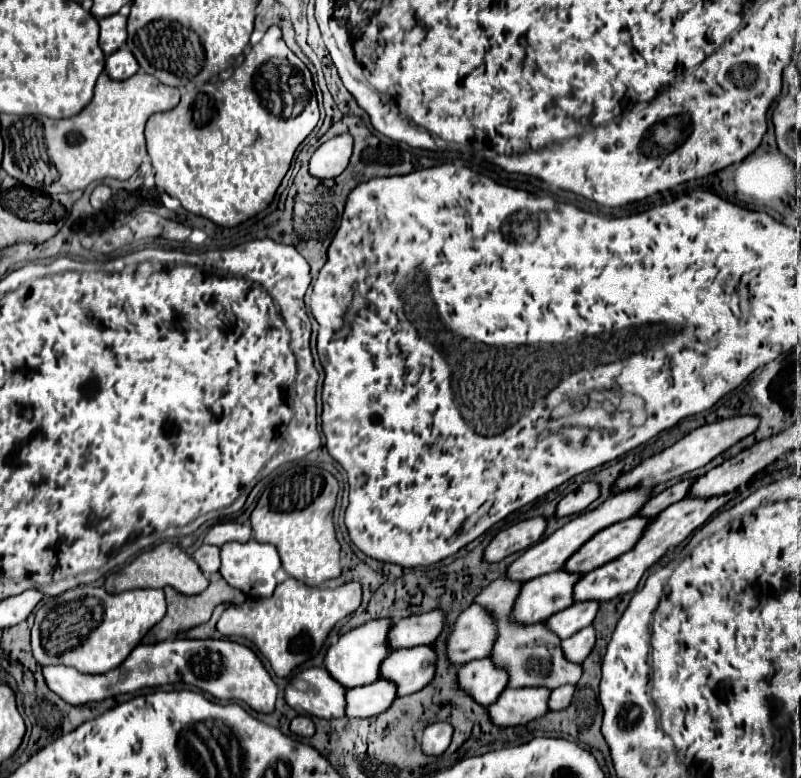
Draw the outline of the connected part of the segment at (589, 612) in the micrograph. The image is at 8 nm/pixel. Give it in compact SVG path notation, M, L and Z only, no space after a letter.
M585 600L585 602L575 602L573 606L553 614L553 618L549 618L549 628L559 636L559 638L569 638L575 632L579 632L581 628L593 624L595 616L599 610L599 602L595 600Z

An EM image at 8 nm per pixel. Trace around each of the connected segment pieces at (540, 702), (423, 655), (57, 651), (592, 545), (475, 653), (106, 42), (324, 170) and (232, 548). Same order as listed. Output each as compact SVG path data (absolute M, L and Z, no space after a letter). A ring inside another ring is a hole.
M509 688L489 706L491 720L497 726L527 724L549 710L549 688Z
M433 646L401 648L387 656L381 666L381 678L397 684L397 694L419 692L433 680L437 652Z
M77 586L55 598L43 598L31 630L33 656L41 666L63 664L83 674L105 674L117 668L163 616L163 590L107 594L101 586Z
M635 516L601 530L587 544L583 544L577 554L573 554L573 558L569 558L565 570L585 574L619 558L639 542L639 536L643 534L643 530L649 528L649 522L653 520Z
M473 604L465 612L461 612L461 616L457 618L455 630L451 632L451 638L449 638L449 644L447 644L447 654L451 656L453 664L467 664L471 660L489 656L495 640L497 640L497 620L495 620L493 612L483 610L483 606Z
M121 14L107 16L107 18L99 20L99 26L101 26L99 46L109 56L115 50L119 50L127 40L127 18Z
M339 134L321 144L309 162L309 172L315 178L335 178L339 176L351 158L353 138L349 134Z
M251 538L245 544L227 542L221 546L221 570L219 570L221 576L227 580L229 586L241 590L247 596L253 596L253 598L271 596L277 586L277 580L275 580L277 568L281 568L281 560L279 560L275 546L271 546L271 544L261 544Z

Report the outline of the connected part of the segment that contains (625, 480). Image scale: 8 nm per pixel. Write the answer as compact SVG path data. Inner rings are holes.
M737 416L737 418L727 418L727 420L717 420L713 424L705 424L701 428L695 428L693 432L689 432L685 438L681 438L679 442L675 442L673 446L665 448L663 452L643 460L637 468L633 468L631 472L623 474L617 482L615 482L615 492L619 490L627 490L627 488L635 488L635 486L647 486L653 488L665 480L683 476L691 470L703 468L705 464L709 464L715 456L719 456L721 452L729 450L733 444L737 444L739 440L743 440L745 436L753 434L759 426L759 416Z

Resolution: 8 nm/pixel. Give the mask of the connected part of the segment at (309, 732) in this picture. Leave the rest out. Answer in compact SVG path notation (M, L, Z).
M297 716L291 722L291 732L301 734L301 736L313 736L315 734L315 724L309 716Z

